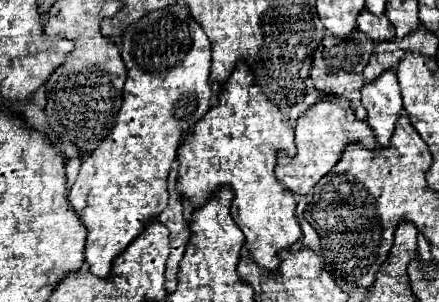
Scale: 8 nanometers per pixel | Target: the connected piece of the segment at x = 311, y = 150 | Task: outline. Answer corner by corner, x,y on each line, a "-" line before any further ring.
324,98
316,102
296,124
296,156
286,158
284,154
278,156
276,164
276,178
278,182
288,188
292,194
306,196
310,194
312,186
324,178
340,160
344,150
350,144
362,144
368,150
376,150
376,138
372,136
372,130
366,122
356,120
348,100
344,98

